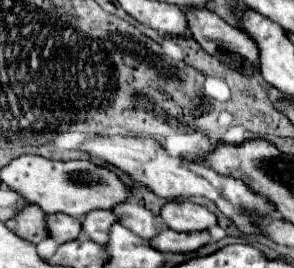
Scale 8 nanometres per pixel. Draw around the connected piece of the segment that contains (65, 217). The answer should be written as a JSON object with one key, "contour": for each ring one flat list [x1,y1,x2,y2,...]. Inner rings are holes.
{"contour":[[61,212,49,214,45,224,47,224,49,238,53,238,57,244,65,244,81,236,81,220,69,214,61,214]]}

